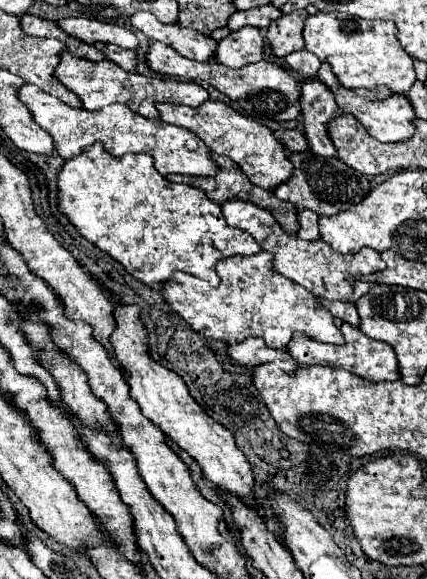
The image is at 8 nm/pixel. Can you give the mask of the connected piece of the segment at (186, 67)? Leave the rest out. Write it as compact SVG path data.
M153 42L149 52L147 52L147 64L151 66L153 72L157 74L165 74L165 76L175 76L175 78L187 78L197 62L183 58L181 54L177 54L177 50L173 50L167 44L161 42Z

